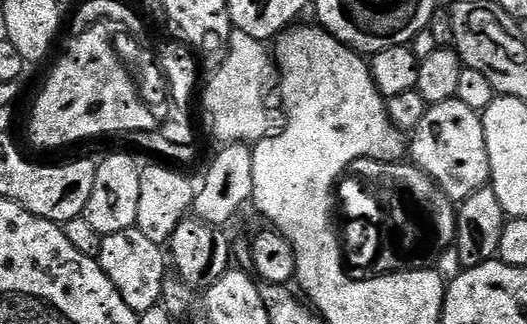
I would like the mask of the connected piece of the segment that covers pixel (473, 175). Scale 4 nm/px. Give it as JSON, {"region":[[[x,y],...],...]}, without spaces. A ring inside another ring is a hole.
{"region":[[[448,98],[432,103],[426,109],[423,120],[419,120],[411,134],[411,158],[413,162],[457,204],[470,198],[476,190],[484,190],[490,185],[487,140],[483,132],[481,114],[467,108],[459,99]]]}

